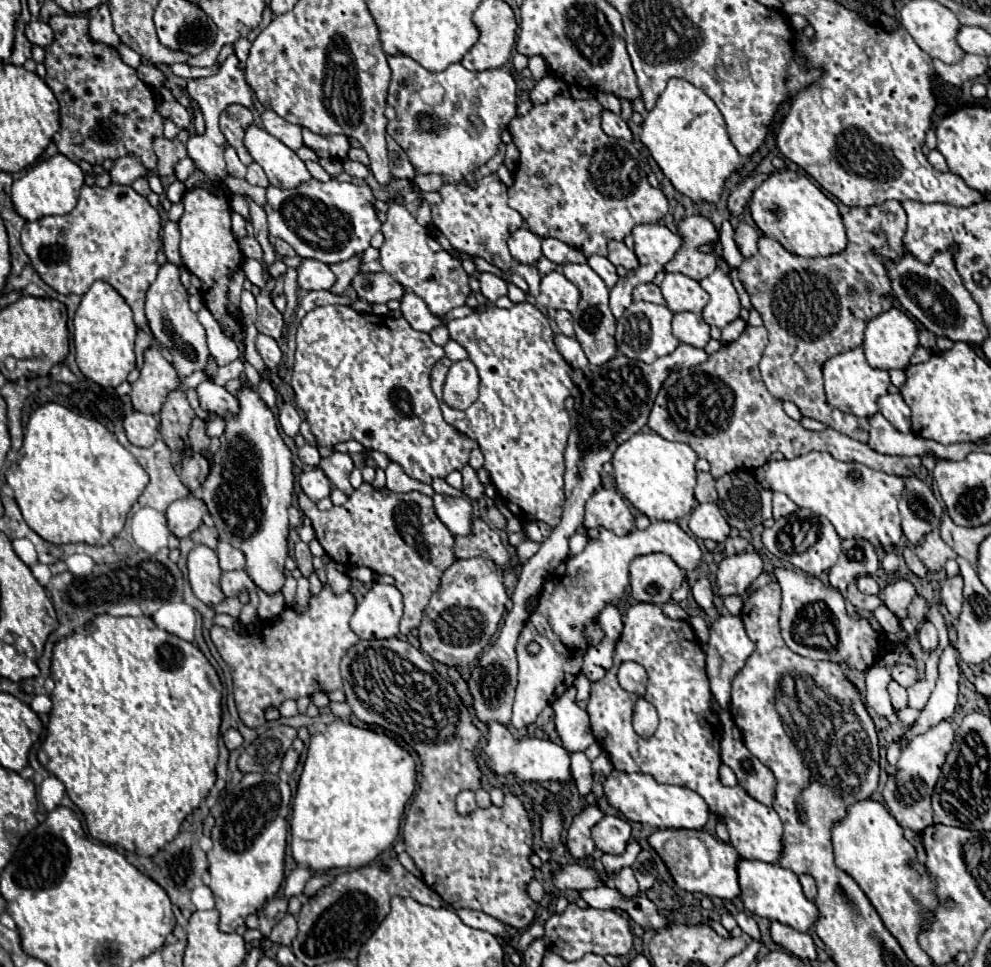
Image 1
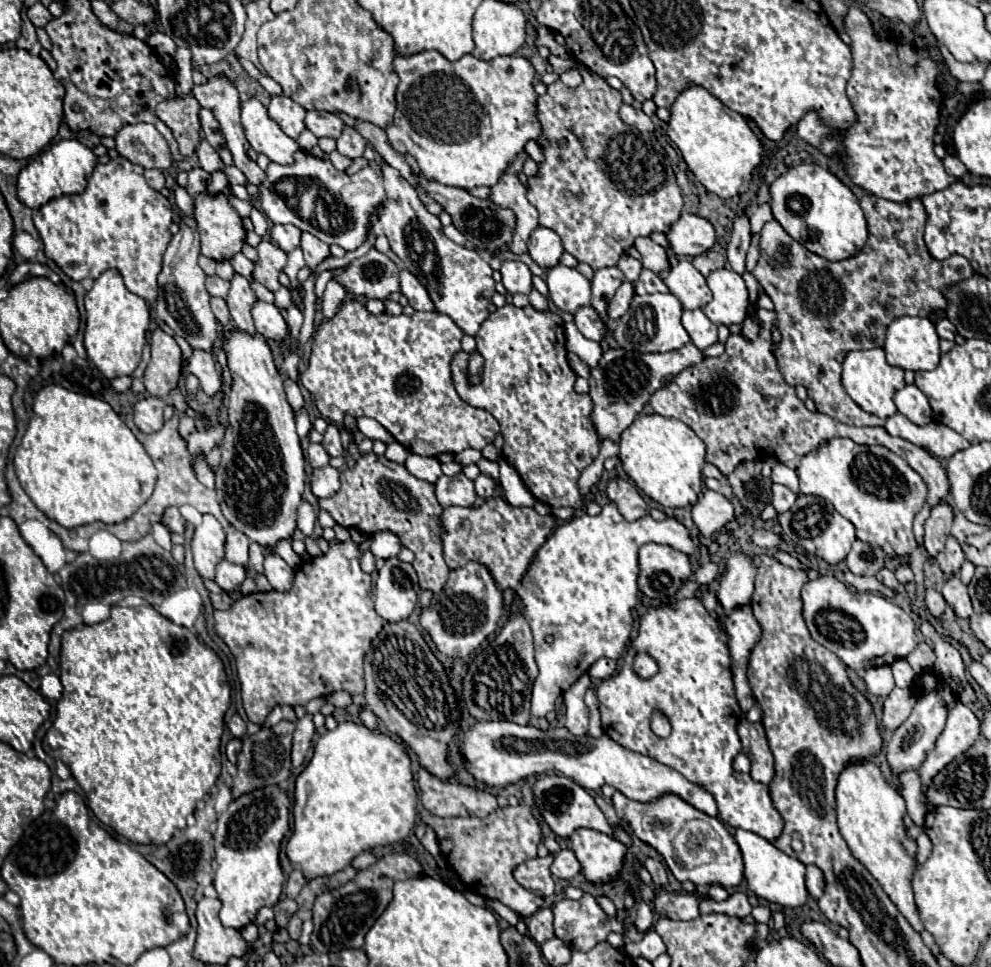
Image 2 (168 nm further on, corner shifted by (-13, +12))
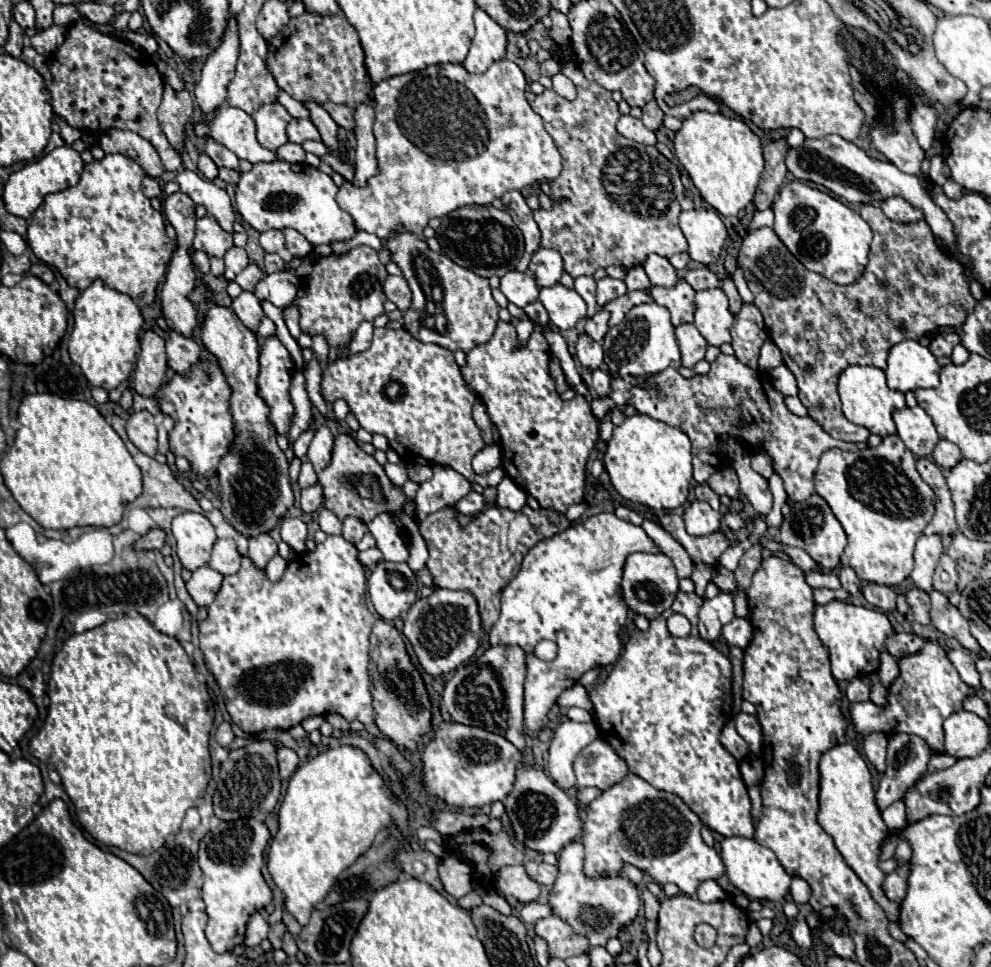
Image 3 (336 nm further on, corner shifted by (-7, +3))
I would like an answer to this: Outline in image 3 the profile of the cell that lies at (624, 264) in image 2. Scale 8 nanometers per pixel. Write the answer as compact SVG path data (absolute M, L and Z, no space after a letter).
M642 266L632 268L632 270L626 274L624 282L626 282L628 290L650 290L650 288L652 288L652 282L650 282L650 278L646 276L646 272L644 272Z

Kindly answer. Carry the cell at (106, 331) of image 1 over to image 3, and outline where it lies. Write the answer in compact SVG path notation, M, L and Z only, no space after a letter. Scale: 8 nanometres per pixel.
M94 280L86 290L80 292L74 306L74 330L68 340L68 354L92 386L102 386L104 390L114 390L124 382L140 350L140 330L144 318L134 300L126 294L112 290L108 284Z

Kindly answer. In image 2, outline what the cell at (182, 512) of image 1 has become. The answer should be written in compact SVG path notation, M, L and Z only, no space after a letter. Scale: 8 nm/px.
M168 507L164 511L164 525L172 531L172 533L184 533L186 529L186 519L180 515L178 507Z

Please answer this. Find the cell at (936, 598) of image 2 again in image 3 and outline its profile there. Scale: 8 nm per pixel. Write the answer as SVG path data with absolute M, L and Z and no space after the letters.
M908 588L904 596L906 596L906 602L908 602L908 606L912 608L916 620L918 620L920 624L930 624L930 618L928 618L930 598L928 598L928 594L922 592L922 590L918 590L918 588Z

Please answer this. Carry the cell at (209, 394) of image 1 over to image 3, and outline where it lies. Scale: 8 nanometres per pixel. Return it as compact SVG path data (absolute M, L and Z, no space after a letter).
M168 328L166 356L168 356L168 366L174 372L188 374L190 366L200 360L200 346L192 338L176 332L174 328Z

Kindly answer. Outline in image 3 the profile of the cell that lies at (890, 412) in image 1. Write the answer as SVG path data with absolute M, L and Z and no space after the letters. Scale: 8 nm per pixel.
M920 406L896 410L894 422L898 428L898 436L914 456L926 458L932 454L940 436L932 424L932 418Z

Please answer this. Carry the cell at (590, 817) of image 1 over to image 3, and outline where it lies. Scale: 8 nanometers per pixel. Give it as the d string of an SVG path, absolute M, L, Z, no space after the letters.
M570 842L558 854L558 876L552 884L548 904L560 920L564 920L578 936L588 938L588 950L596 946L606 946L610 938L620 936L636 918L640 908L640 898L636 886L626 878L600 878L590 880L582 874L582 858L584 846L580 842Z

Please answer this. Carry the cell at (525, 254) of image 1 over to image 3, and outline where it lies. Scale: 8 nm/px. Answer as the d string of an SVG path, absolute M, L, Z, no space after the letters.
M540 248L530 260L530 272L536 278L538 286L554 286L560 282L560 276L564 272L562 258L556 254L556 250Z

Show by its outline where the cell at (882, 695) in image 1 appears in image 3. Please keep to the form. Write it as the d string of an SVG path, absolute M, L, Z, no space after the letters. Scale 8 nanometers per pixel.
M852 680L846 688L846 696L850 702L864 702L864 698L870 698L870 684L866 680Z

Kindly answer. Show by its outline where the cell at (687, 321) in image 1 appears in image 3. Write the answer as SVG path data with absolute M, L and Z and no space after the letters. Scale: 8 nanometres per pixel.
M682 324L676 328L676 340L682 354L682 366L694 368L694 364L704 358L704 352L708 346L702 334L696 330L694 324Z

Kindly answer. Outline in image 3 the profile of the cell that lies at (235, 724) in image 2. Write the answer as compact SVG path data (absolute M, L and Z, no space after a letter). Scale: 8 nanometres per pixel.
M222 722L218 728L216 728L216 734L214 734L216 742L222 746L222 748L228 748L234 740L234 734L232 734L232 728L228 722Z

